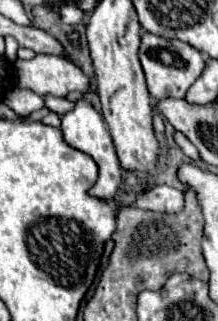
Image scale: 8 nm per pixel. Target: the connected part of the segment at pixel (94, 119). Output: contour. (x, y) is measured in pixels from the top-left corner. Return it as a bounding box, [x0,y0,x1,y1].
[62,100,122,200]

